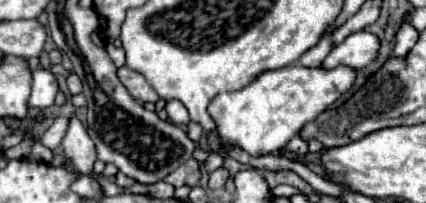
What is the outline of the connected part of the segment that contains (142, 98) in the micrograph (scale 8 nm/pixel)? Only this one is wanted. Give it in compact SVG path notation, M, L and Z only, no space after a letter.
M121 66L119 70L117 70L117 76L119 76L119 80L123 82L123 86L129 90L129 94L135 98L135 100L139 100L139 102L157 102L159 100L159 96L157 96L157 92L147 84L147 80L139 74L139 72L133 72L133 70L129 70L127 66Z

